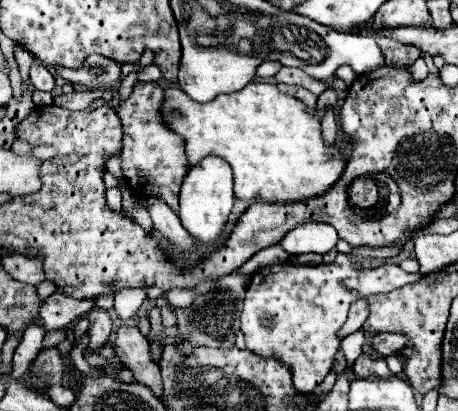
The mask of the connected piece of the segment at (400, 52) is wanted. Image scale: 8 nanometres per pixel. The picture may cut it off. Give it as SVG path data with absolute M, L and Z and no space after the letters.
M374 35L374 39L382 47L386 65L390 65L390 67L410 67L420 57L420 51L412 45L400 45L398 41L380 37L380 35Z

